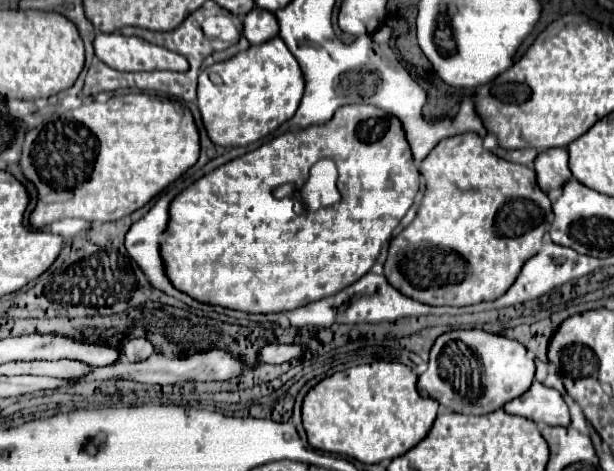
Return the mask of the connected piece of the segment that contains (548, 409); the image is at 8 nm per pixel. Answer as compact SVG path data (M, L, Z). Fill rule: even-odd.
M533 382L531 388L503 406L507 414L523 416L533 422L543 422L547 426L569 426L569 408L555 388L545 388Z

